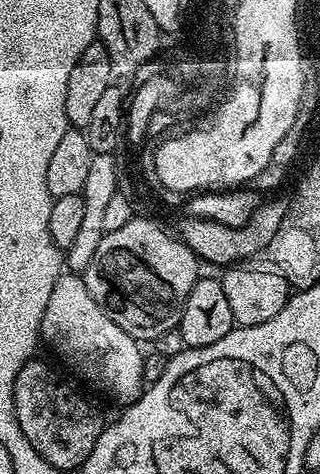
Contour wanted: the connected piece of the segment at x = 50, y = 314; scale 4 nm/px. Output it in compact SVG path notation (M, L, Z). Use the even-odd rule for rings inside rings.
M63 273L51 289L47 309L43 313L40 338L45 339L86 379L105 395L128 405L141 396L146 386L143 377L145 355L138 340L119 329L111 317L91 297L84 278L77 273Z

